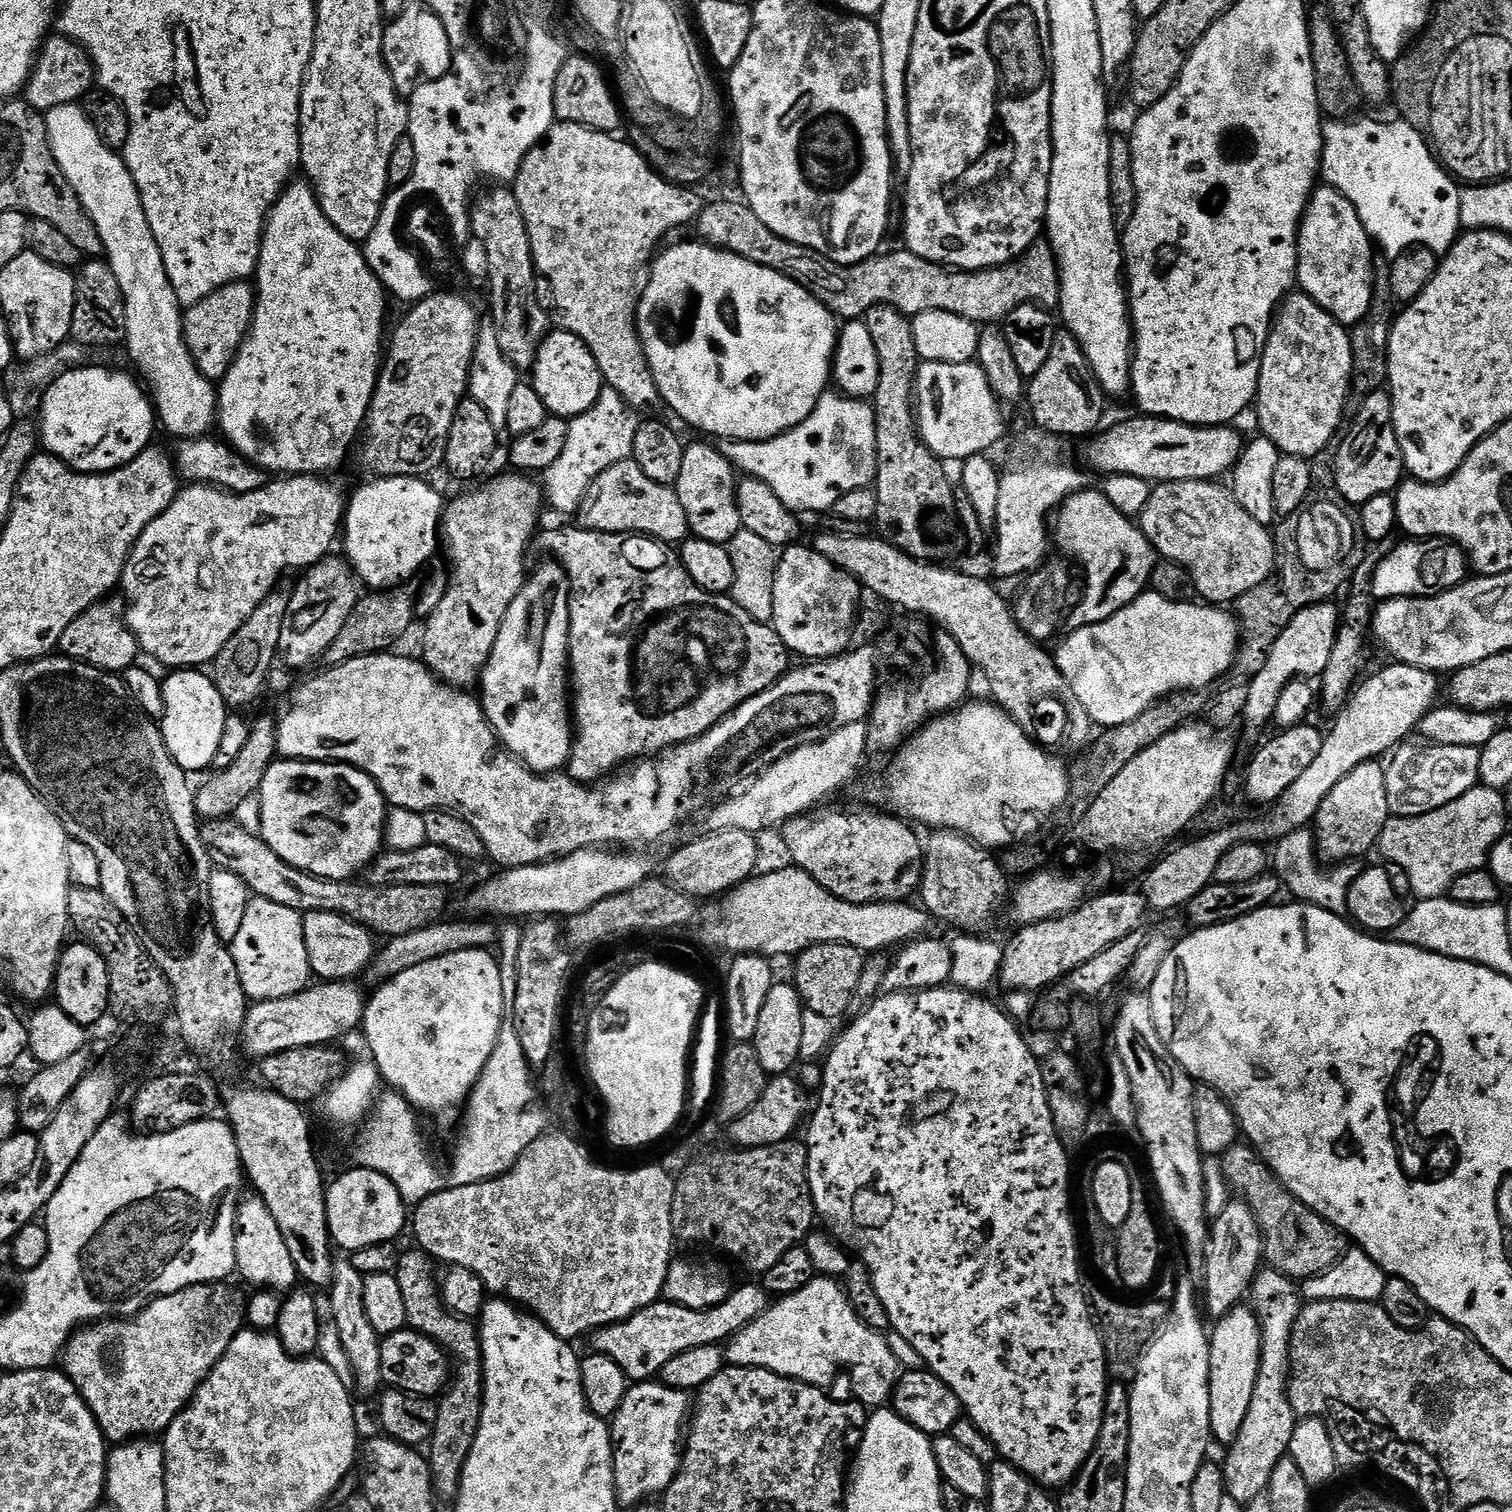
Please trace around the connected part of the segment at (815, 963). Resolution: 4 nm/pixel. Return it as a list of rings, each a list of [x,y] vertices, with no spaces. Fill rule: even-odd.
[[[815,944],[795,957],[794,983],[805,1009],[833,1022],[848,1012],[852,999],[857,999],[866,963],[865,953],[849,944]]]

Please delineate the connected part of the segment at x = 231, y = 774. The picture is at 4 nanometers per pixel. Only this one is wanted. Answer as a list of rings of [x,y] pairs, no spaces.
[[[268,716],[262,717],[258,722],[255,721],[249,730],[246,746],[243,746],[237,760],[232,762],[228,768],[217,771],[209,784],[195,789],[196,814],[201,821],[226,820],[235,817],[238,806],[242,806],[242,802],[253,799],[259,793],[266,770],[278,756],[276,725],[277,721],[271,720]]]

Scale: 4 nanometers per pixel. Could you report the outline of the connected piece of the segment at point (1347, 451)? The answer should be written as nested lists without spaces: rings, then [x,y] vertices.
[[[1377,390],[1365,395],[1362,402],[1364,405],[1336,456],[1336,488],[1340,491],[1339,499],[1349,500],[1353,506],[1370,502],[1370,498],[1395,493],[1406,476],[1404,455],[1392,421],[1391,395],[1387,391]]]

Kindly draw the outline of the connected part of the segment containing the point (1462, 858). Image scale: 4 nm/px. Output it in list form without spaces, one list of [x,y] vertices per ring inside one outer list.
[[[1477,786],[1438,810],[1430,810],[1421,816],[1392,816],[1380,835],[1378,852],[1385,856],[1388,864],[1397,864],[1406,870],[1412,896],[1417,901],[1441,899],[1462,874],[1481,871],[1487,865],[1492,848],[1506,835],[1508,808],[1504,805],[1504,796],[1501,789]]]

